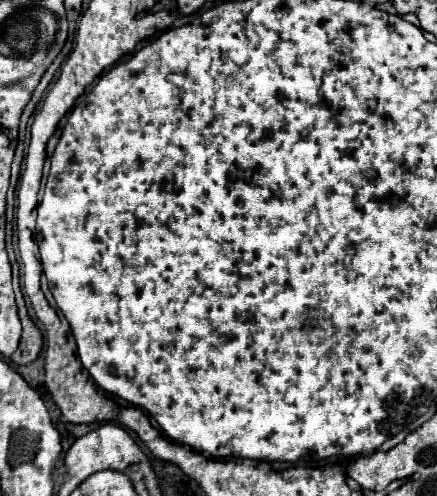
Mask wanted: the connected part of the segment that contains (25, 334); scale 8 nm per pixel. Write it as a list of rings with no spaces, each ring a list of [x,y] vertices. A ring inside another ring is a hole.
[[[16,285],[16,303],[18,303],[20,323],[22,323],[22,337],[20,337],[20,345],[18,345],[16,353],[12,355],[12,361],[16,365],[28,365],[38,357],[38,353],[42,349],[42,335],[40,335],[38,327],[32,323],[32,319],[28,317],[26,303],[22,299],[22,293],[20,293],[18,285]]]

